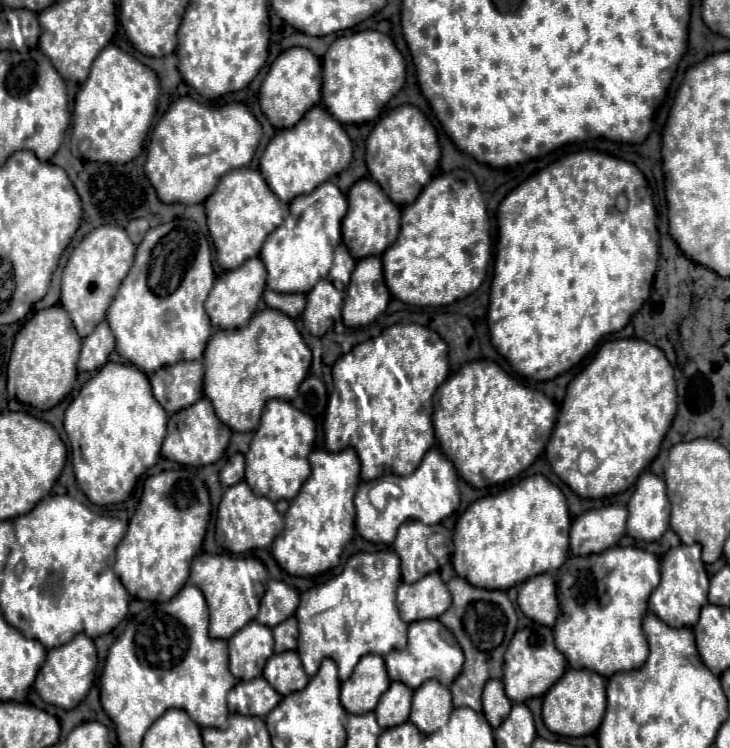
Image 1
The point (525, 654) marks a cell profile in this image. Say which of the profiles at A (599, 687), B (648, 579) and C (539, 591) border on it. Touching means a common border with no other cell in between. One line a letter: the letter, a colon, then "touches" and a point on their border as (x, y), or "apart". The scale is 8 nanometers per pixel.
A: touches (554, 683)
B: touches (558, 649)
C: touches (543, 624)

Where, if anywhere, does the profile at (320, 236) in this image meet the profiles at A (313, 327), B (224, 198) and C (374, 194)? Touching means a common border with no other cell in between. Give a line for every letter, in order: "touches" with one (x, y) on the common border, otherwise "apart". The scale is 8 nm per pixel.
A: touches (315, 284)
B: touches (274, 229)
C: touches (342, 218)

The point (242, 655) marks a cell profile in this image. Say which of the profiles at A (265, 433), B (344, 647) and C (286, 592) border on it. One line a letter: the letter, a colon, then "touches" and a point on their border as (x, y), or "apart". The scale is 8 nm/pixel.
A: apart
B: apart
C: touches (263, 623)

